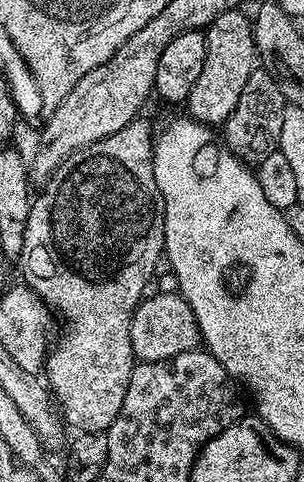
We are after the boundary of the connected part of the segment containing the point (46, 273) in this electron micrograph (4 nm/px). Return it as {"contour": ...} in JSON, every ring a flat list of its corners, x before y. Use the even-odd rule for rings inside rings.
{"contour":[[136,121,125,125,117,133,97,141,93,145,83,147,81,150,70,155,60,166,58,171,52,173,51,178,42,184,43,191,34,196,31,200,31,212,29,221,25,225,25,245,21,262,23,262,22,282,26,283,52,312,64,315,71,324,67,327,67,332,63,335,63,343,59,343,50,348,47,362,45,364,45,382,53,396,54,402,63,406,63,415,67,418,67,423,75,427,76,432,88,431,97,433,107,432,113,425,117,413,121,413,121,405,125,401,125,389,129,389,129,377,133,373,137,362,133,341,131,340,131,316,136,307,144,298,143,290,147,287,147,278,155,271,159,259,164,258,165,248,163,245,163,198,157,189,157,181,153,173,151,164,151,153,153,150,153,131,146,127,142,121]]}

